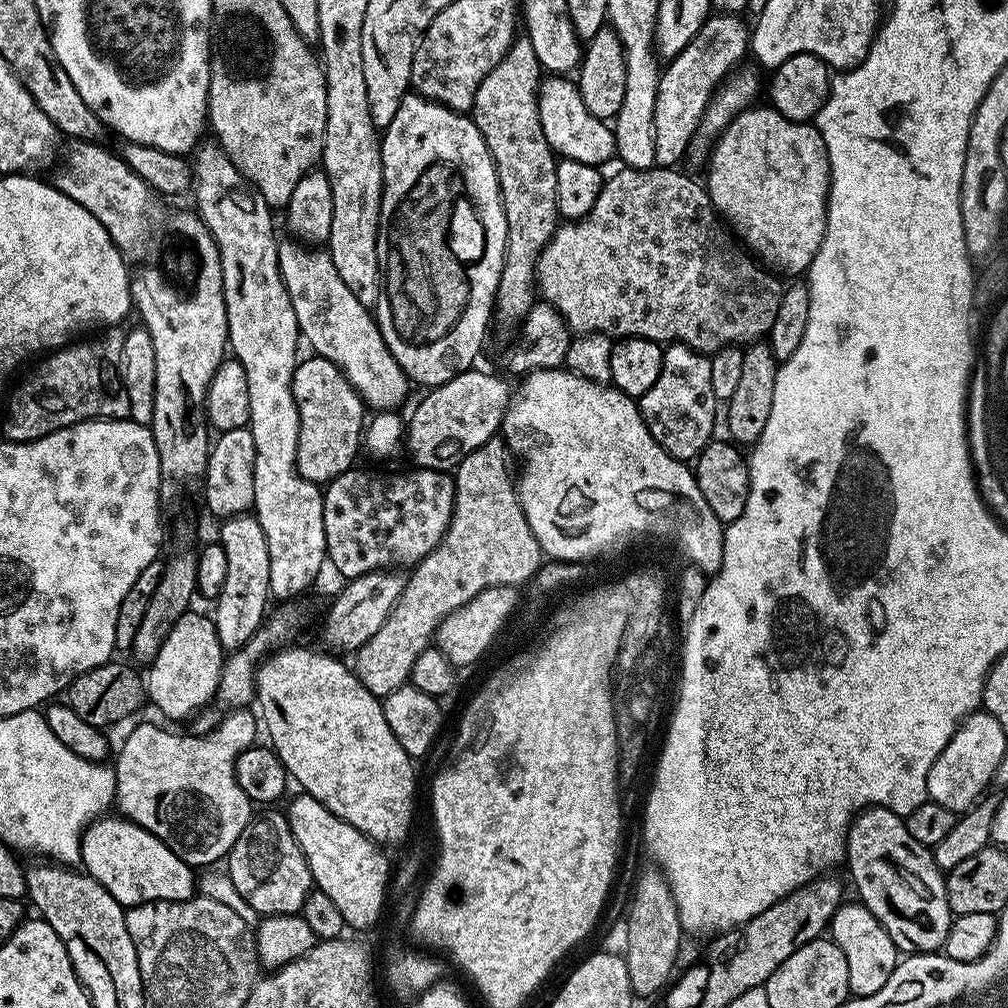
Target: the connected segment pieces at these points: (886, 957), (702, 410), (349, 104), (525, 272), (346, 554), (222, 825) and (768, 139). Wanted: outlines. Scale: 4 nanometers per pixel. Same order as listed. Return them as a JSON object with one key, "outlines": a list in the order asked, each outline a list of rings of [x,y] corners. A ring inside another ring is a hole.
{"outlines":[[[[845,902],[834,914],[830,925],[831,939],[836,941],[836,945],[846,954],[846,966],[850,974],[849,993],[853,997],[869,996],[878,994],[886,982],[890,982],[890,974],[894,974],[898,963],[898,950],[886,934],[882,922],[870,914],[870,910],[865,904],[859,902]]],[[[675,342],[667,345],[663,353],[658,382],[639,397],[638,407],[654,440],[675,460],[690,462],[700,455],[715,435],[718,401],[711,385],[711,362],[705,353]]],[[[358,24],[356,28],[352,28],[352,26],[320,27],[318,48],[322,53],[322,67],[324,69],[324,77],[326,78],[326,86],[328,87],[326,90],[326,106],[328,107],[328,113],[326,114],[326,130],[324,131],[324,149],[320,155],[320,159],[322,161],[322,170],[328,176],[330,190],[332,191],[332,197],[334,198],[334,218],[330,218],[330,234],[326,241],[326,250],[334,262],[334,270],[338,270],[342,282],[346,282],[346,287],[350,290],[350,294],[354,294],[354,298],[358,298],[358,302],[362,302],[364,308],[372,310],[376,307],[378,294],[380,293],[380,267],[378,266],[376,235],[378,234],[378,226],[380,225],[380,195],[384,189],[384,167],[382,166],[382,158],[380,157],[381,137],[378,135],[376,123],[372,121],[370,102],[368,101],[368,91],[366,90],[366,74],[362,72],[362,24]]],[[[517,38],[512,41],[510,50],[482,78],[478,90],[474,94],[474,102],[470,109],[472,121],[478,126],[482,138],[492,155],[496,167],[496,177],[500,183],[500,201],[504,203],[506,226],[508,227],[508,241],[504,251],[504,265],[496,291],[494,312],[504,320],[523,321],[533,304],[538,300],[536,286],[536,263],[542,250],[550,242],[558,227],[558,209],[556,207],[556,166],[558,156],[547,144],[546,134],[543,133],[542,122],[539,116],[539,90],[542,81],[542,69],[538,62],[538,54],[534,54],[534,46],[526,38]]],[[[419,467],[389,476],[356,471],[335,476],[323,489],[327,563],[351,578],[425,560],[450,526],[455,479],[447,471]]],[[[247,707],[229,711],[215,727],[215,731],[208,735],[179,736],[178,733],[167,732],[156,724],[148,724],[141,730],[140,736],[126,737],[114,761],[114,804],[117,809],[120,807],[119,815],[157,836],[187,864],[212,866],[215,865],[212,864],[215,860],[223,861],[234,842],[238,842],[242,830],[246,830],[246,826],[254,818],[252,799],[242,790],[242,786],[238,786],[236,777],[236,758],[257,743],[258,716],[255,711],[250,711]]],[[[753,106],[738,113],[716,137],[706,161],[708,197],[727,227],[743,241],[747,251],[761,265],[781,277],[796,276],[799,272],[801,275],[812,265],[826,230],[830,182],[828,151],[815,123],[799,124],[783,116],[777,108],[760,107]]]]}

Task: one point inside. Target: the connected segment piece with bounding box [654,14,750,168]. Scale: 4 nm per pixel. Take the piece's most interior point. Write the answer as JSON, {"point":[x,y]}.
{"point":[687,84]}

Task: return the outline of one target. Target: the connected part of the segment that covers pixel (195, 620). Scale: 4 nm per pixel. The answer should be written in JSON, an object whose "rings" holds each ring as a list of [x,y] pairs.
{"rings":[[[190,610],[174,622],[174,630],[166,636],[162,650],[153,658],[146,672],[146,696],[158,711],[172,720],[184,720],[207,709],[217,699],[223,673],[226,649],[220,645],[215,619]]]}

